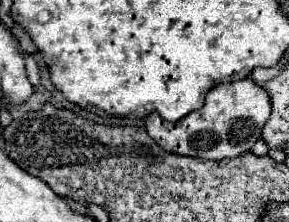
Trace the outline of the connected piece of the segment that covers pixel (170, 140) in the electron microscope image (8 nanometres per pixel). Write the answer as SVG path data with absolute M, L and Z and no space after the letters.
M244 78L230 84L218 84L206 94L206 104L200 110L190 112L178 122L166 122L158 112L146 118L148 134L168 152L180 156L196 156L202 160L236 158L250 152L260 138L262 126L270 116L270 96L254 80Z

